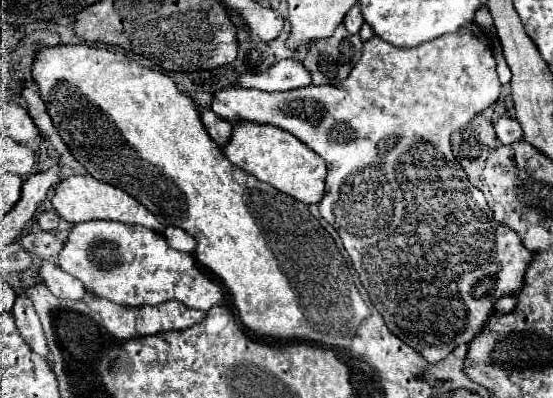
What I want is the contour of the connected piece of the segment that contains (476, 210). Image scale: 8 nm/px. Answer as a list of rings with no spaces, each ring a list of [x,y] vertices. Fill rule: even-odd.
[[[469,22],[469,24],[461,26],[457,32],[439,36],[437,40],[429,40],[417,48],[393,48],[391,44],[385,44],[383,40],[377,40],[377,36],[375,36],[365,42],[363,56],[355,64],[351,76],[345,78],[343,84],[337,84],[337,86],[305,86],[305,88],[297,88],[297,90],[289,90],[289,92],[275,92],[275,94],[231,86],[231,88],[215,92],[211,108],[213,108],[213,112],[217,112],[217,116],[221,116],[229,122],[249,120],[249,122],[279,126],[279,128],[291,132],[293,136],[297,136],[315,154],[319,154],[325,160],[327,178],[325,178],[325,196],[319,202],[321,216],[339,232],[343,246],[345,246],[347,254],[351,256],[351,262],[359,274],[361,284],[367,288],[373,306],[381,312],[389,330],[395,336],[399,336],[401,340],[409,342],[413,348],[417,348],[425,360],[439,362],[439,360],[447,358],[459,344],[471,342],[483,330],[483,326],[495,314],[495,302],[499,298],[513,296],[523,288],[523,276],[535,256],[535,252],[531,252],[523,246],[523,242],[515,230],[511,230],[509,226],[505,226],[493,218],[493,212],[487,206],[483,192],[477,190],[467,180],[463,166],[457,162],[457,158],[453,156],[451,146],[449,146],[449,136],[455,130],[463,128],[467,122],[471,122],[475,114],[479,114],[481,110],[485,110],[487,106],[497,102],[499,94],[501,94],[501,84],[499,84],[497,72],[495,72],[491,40],[481,32],[481,28],[477,24]]]

